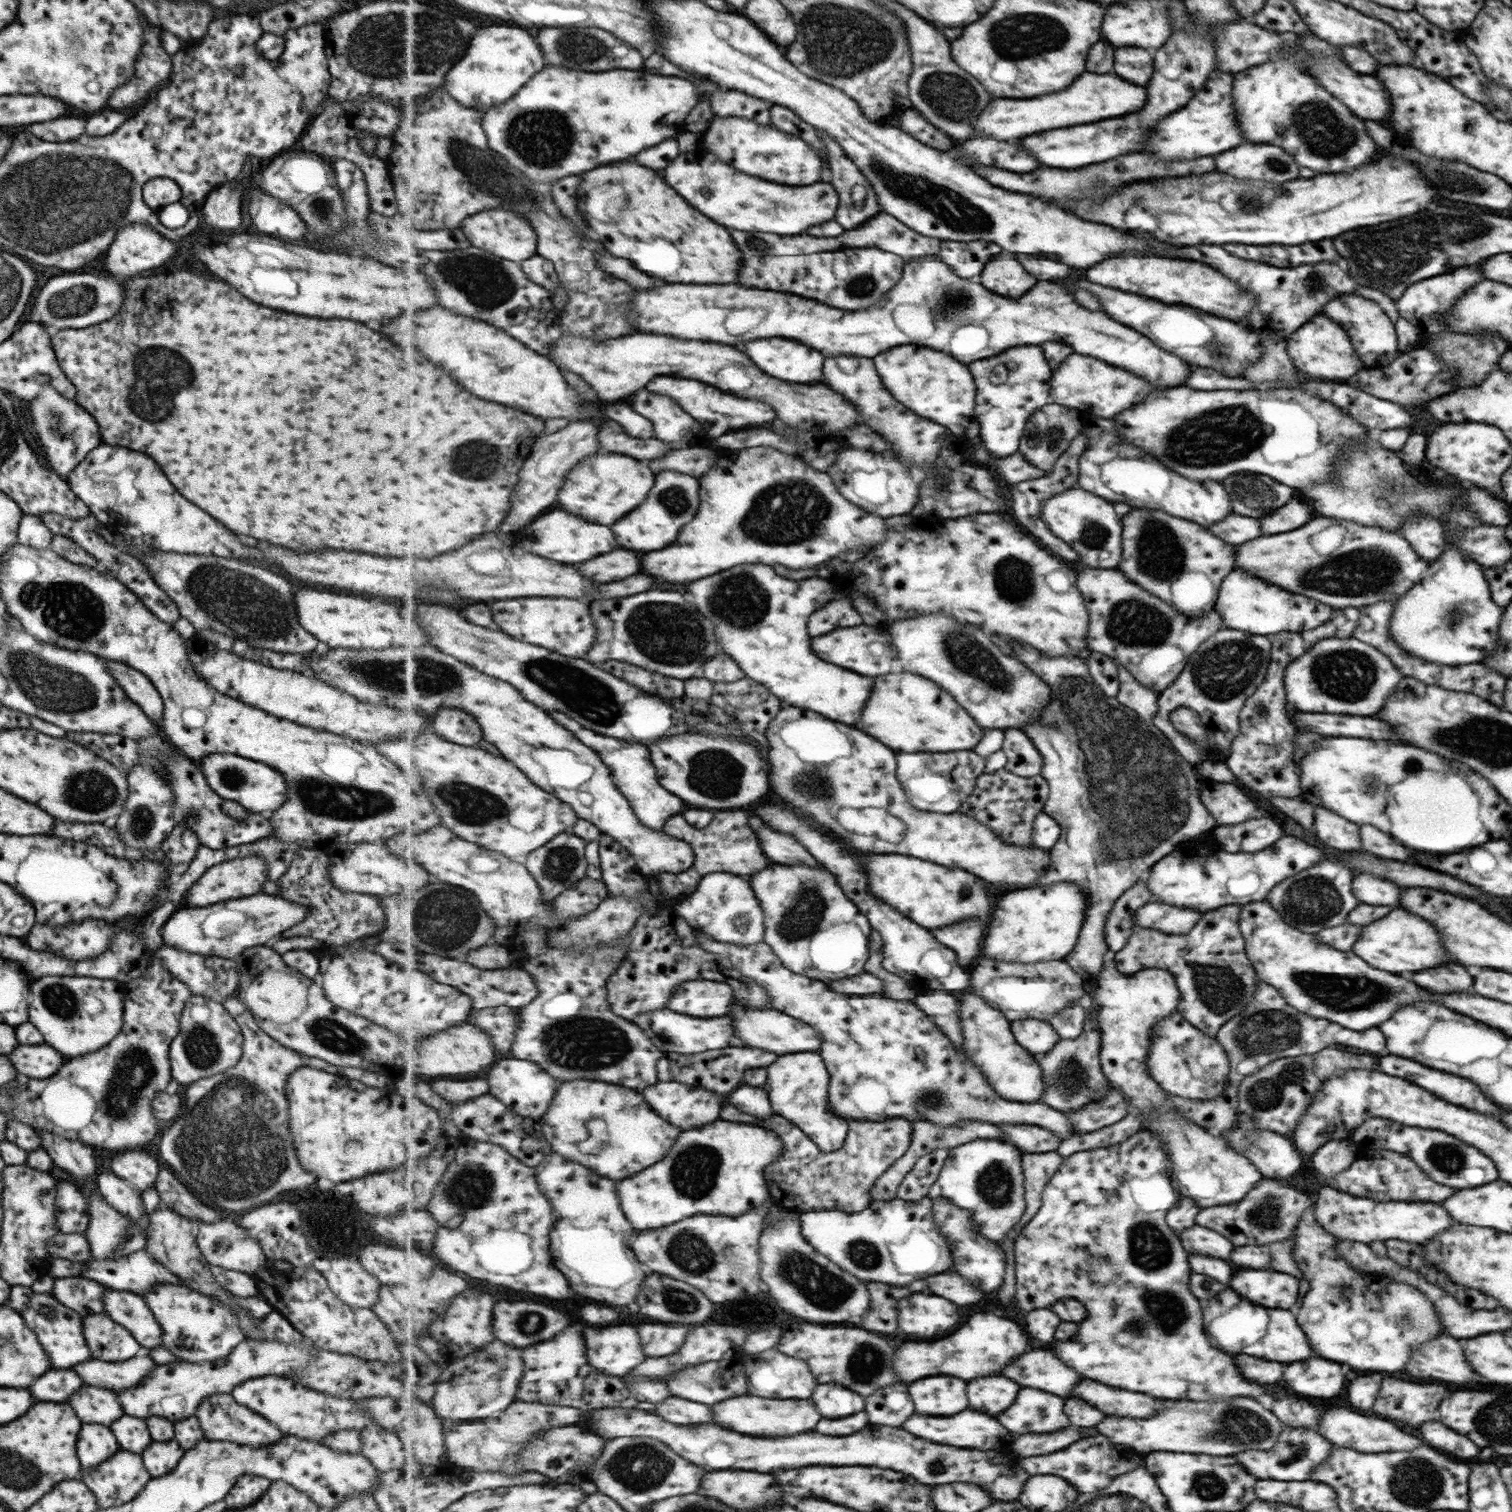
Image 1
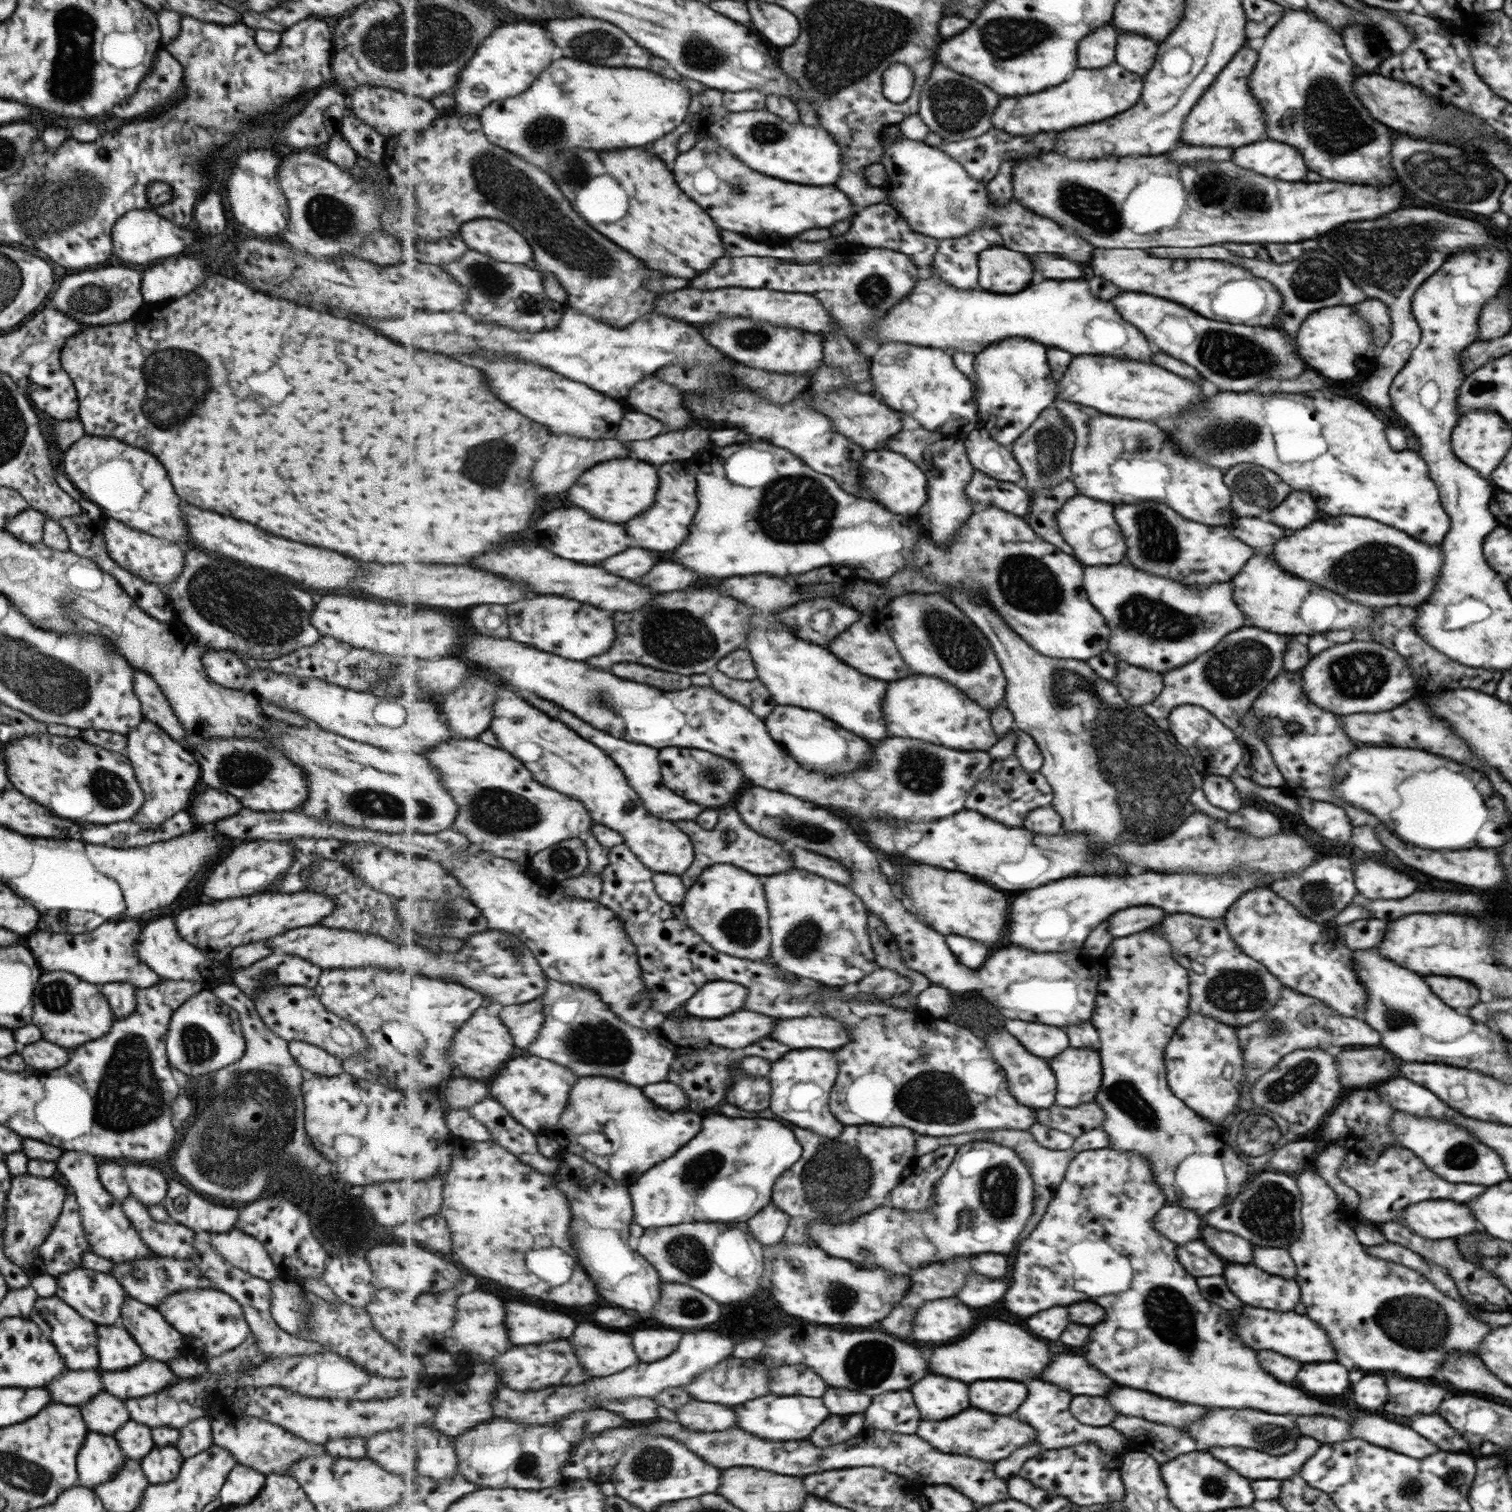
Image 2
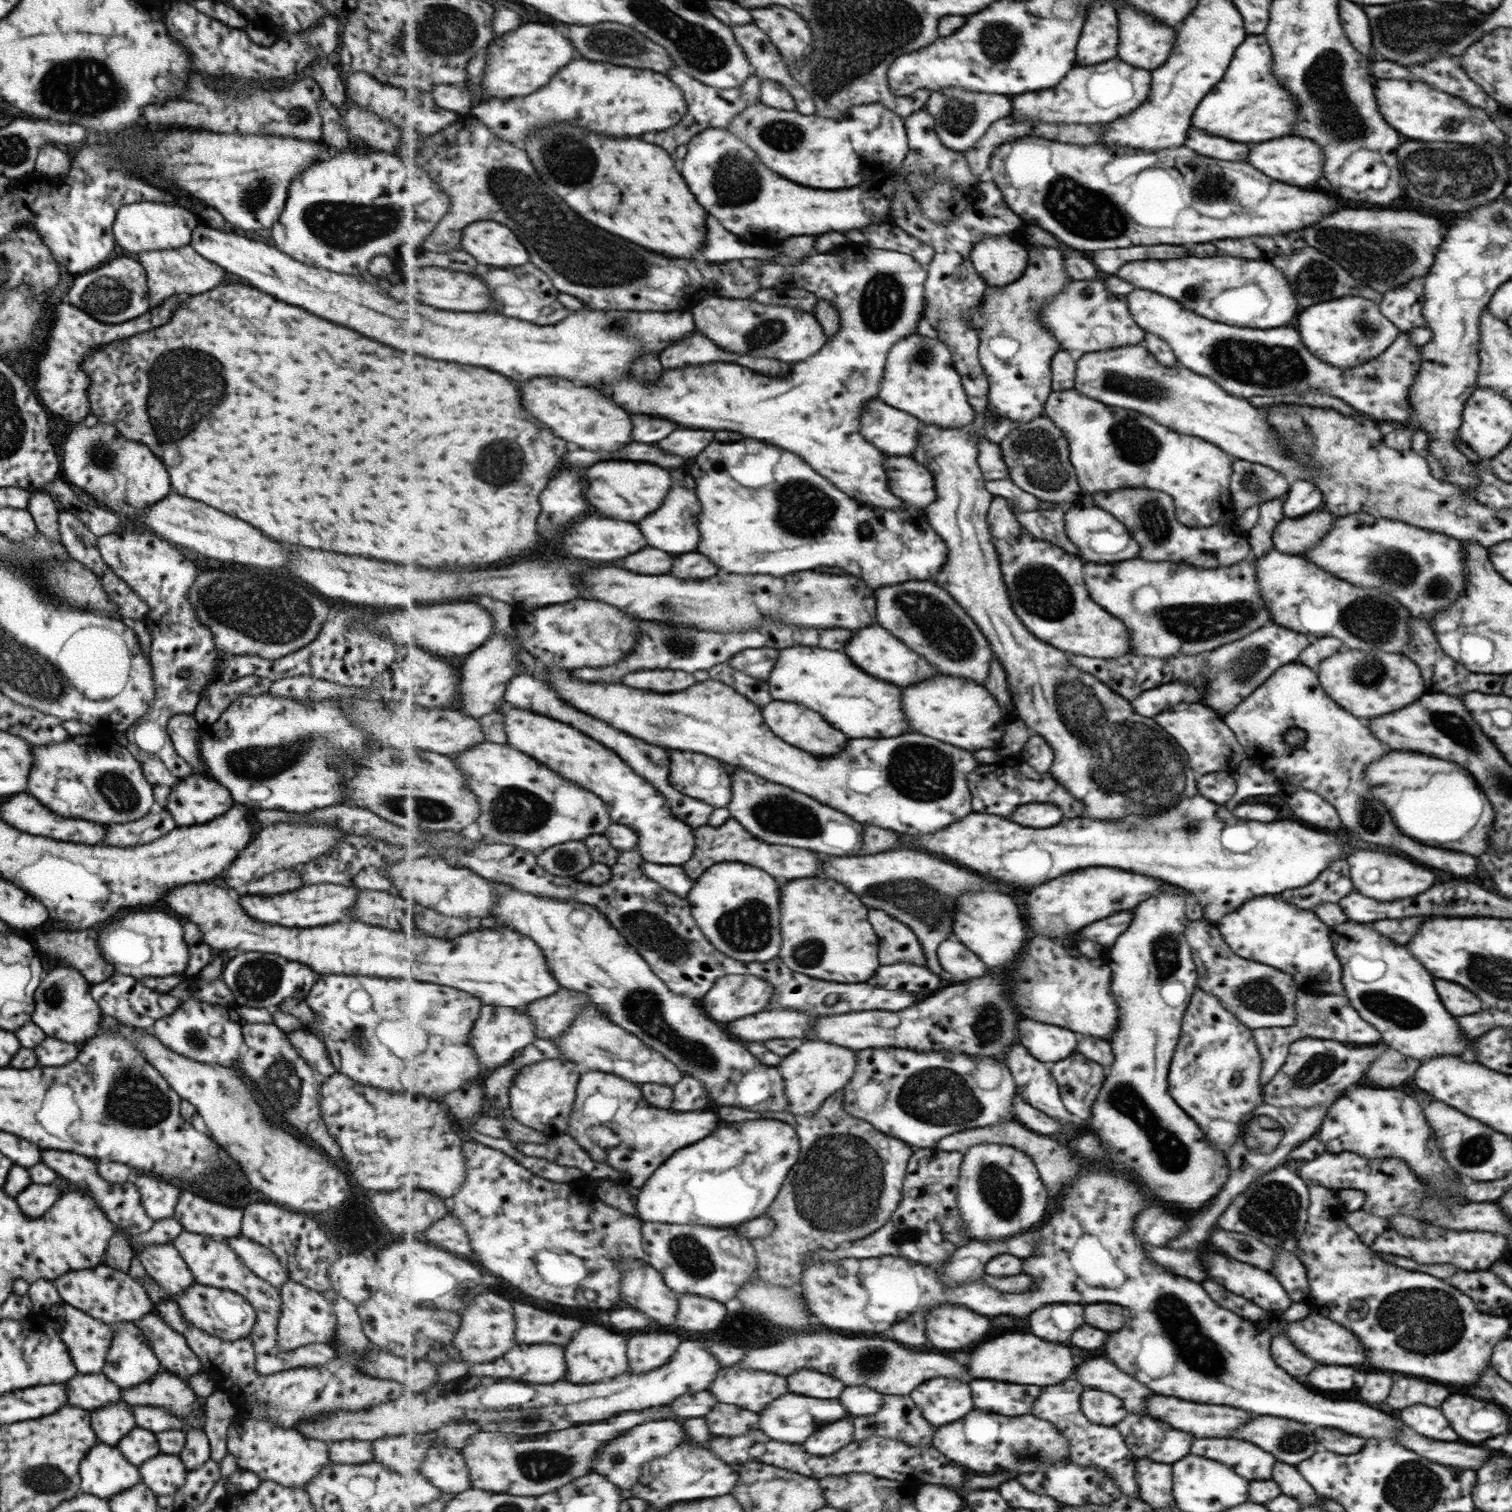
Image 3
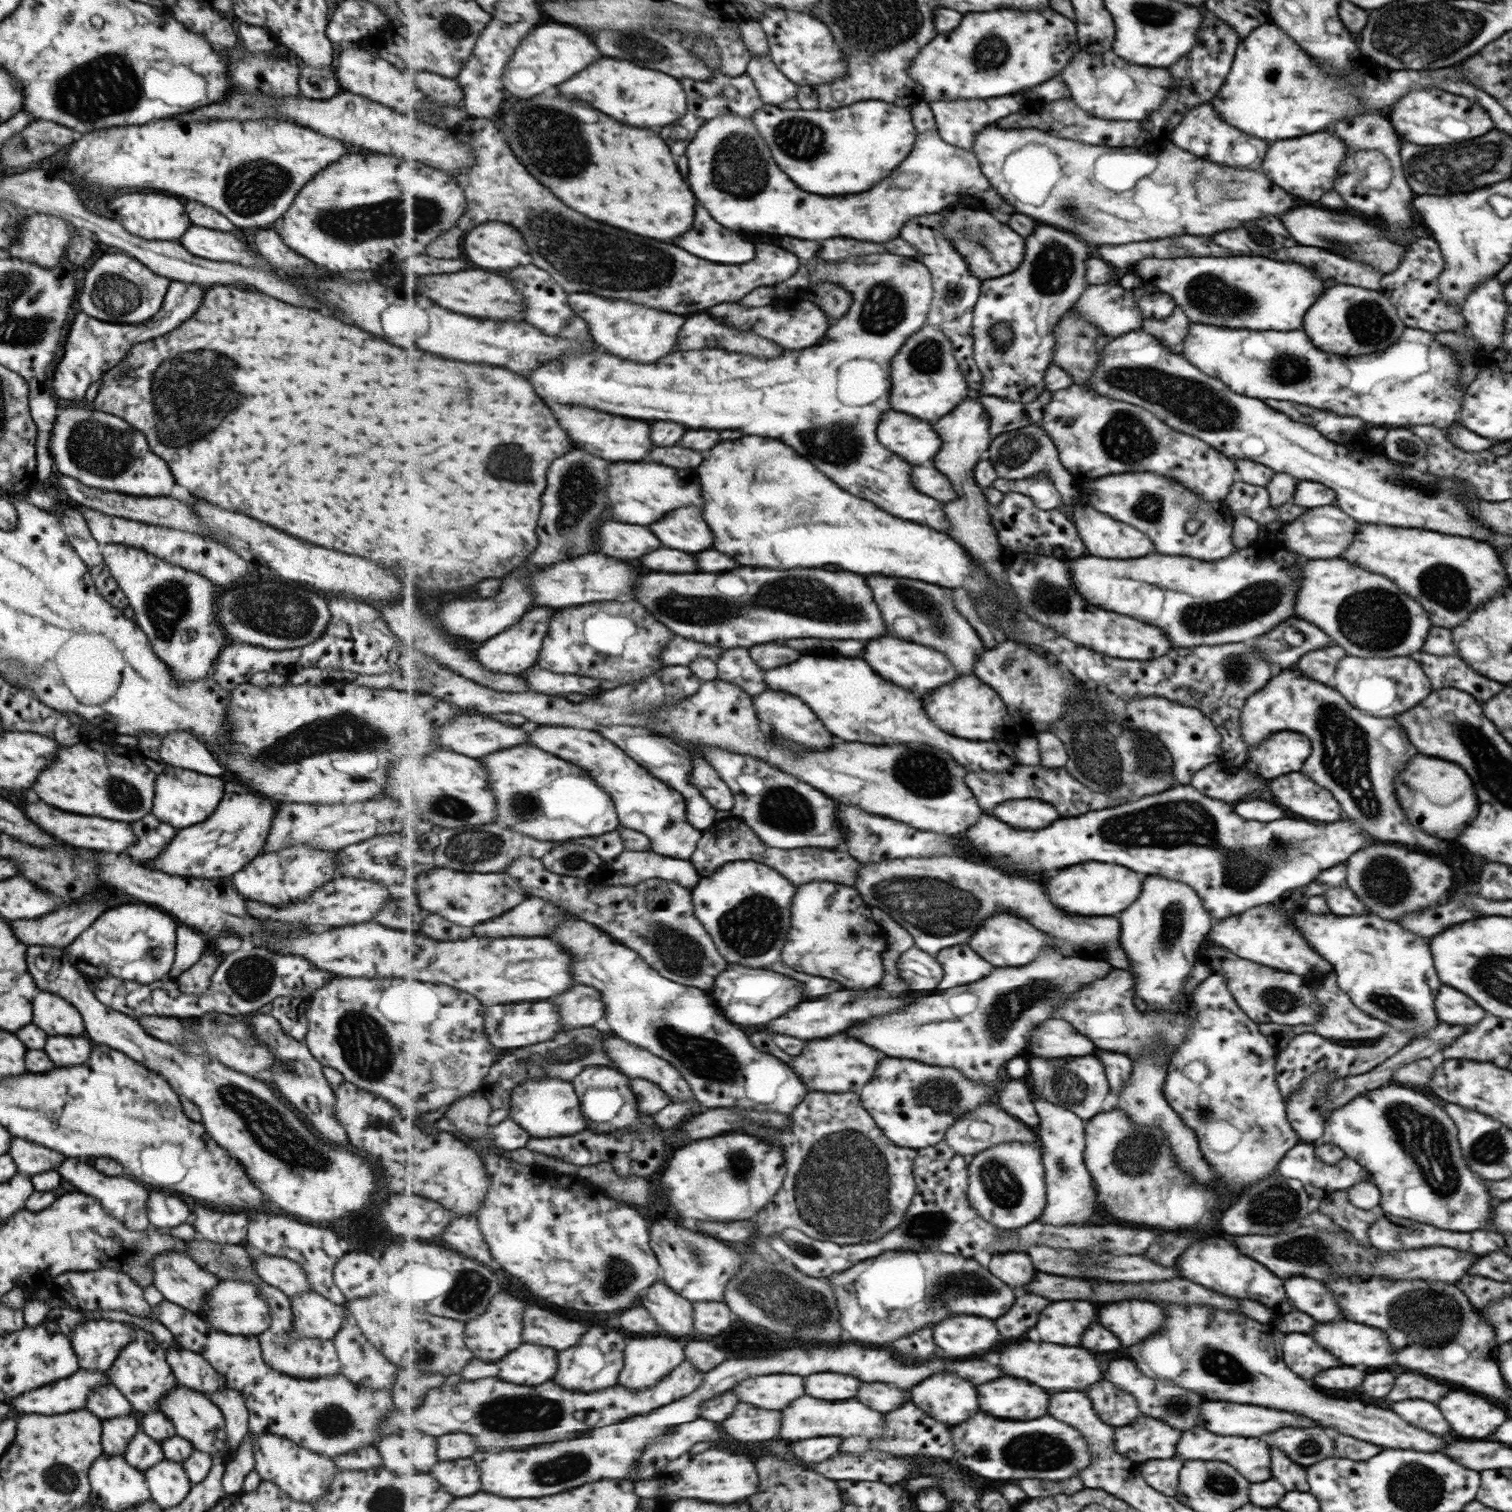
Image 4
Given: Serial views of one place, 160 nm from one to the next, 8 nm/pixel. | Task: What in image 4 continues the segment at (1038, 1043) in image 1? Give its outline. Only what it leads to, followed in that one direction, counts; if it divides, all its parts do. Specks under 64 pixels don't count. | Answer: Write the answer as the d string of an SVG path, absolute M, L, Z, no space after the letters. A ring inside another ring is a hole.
M1047 1020L1041 1024L1029 1044L1028 1054L1043 1058L1065 1058L1065 1056L1087 1056L1095 1049L1094 1044L1079 1034L1070 1022Z

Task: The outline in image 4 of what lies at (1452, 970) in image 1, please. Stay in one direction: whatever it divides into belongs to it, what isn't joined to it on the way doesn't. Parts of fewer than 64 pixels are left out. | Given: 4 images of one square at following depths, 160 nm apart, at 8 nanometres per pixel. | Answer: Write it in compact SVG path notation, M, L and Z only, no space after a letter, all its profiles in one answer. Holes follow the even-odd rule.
M1447 985L1441 986L1434 1007L1437 1018L1450 1025L1473 1027L1485 1014L1476 1001Z

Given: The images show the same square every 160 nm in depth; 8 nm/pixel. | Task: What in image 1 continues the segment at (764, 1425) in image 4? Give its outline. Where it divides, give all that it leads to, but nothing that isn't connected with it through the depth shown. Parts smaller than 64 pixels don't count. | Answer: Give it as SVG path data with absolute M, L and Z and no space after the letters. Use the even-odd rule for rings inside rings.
M669 1397L653 1411L673 1424L705 1424L713 1422L711 1406L679 1397Z

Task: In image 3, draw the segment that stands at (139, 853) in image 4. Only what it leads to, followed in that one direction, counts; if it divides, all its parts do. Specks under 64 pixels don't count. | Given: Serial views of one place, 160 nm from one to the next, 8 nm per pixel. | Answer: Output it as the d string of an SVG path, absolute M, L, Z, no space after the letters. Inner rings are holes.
M152 809L133 822L105 825L103 844L109 846L139 846L167 834L177 827L176 820L163 809Z

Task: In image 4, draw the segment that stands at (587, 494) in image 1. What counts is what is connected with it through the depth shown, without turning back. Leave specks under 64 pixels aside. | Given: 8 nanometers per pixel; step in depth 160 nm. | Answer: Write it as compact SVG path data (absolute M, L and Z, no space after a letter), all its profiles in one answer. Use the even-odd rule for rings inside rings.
M617 462L613 464L613 484L609 486L609 500L613 500L613 518L627 522L627 524L641 524L649 526L661 520L667 512L673 512L681 506L701 506L701 484L697 470L673 470L665 464L645 464L645 462Z

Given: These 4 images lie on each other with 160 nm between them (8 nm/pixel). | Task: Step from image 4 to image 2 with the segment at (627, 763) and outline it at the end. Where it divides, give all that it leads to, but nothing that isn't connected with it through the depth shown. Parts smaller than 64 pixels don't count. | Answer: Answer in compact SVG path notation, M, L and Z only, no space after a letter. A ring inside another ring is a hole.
M507 685L500 689L490 729L503 749L522 760L547 788L563 792L575 800L583 800L588 811L593 813L593 820L618 830L624 836L624 842L649 870L677 875L689 870L695 862L695 848L689 836L673 822L659 820L648 811L643 797L629 784L624 770L607 752L581 738L567 724L533 708L529 702L511 692Z

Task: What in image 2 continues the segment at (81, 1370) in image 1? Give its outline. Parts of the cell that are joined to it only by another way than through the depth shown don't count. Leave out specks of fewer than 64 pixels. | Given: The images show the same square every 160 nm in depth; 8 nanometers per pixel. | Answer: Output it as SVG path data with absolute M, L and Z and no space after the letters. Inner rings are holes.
M145 1357L136 1365L119 1370L119 1372L103 1372L101 1374L101 1384L103 1388L121 1398L121 1401L126 1398L137 1398L153 1394L165 1385L173 1382L174 1374L168 1365L161 1361L156 1361Z

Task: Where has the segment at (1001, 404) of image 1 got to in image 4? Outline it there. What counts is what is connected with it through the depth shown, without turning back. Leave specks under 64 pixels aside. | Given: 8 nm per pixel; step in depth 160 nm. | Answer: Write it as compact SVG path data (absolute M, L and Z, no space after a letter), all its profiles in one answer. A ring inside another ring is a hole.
M1039 226L1027 238L1027 252L1021 268L1007 276L987 279L974 308L974 357L983 373L983 388L979 396L994 396L1013 402L1033 402L1048 390L1046 371L1056 354L1056 326L1068 314L1070 307L1088 288L1085 260L1093 252L1086 241L1075 233L1053 226Z

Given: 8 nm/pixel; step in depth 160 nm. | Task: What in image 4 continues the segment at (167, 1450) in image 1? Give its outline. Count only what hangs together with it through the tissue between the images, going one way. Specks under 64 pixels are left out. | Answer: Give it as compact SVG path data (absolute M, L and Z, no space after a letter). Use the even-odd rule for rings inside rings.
M165 1458L142 1473L150 1499L162 1509L181 1502L193 1485L189 1482L182 1463Z

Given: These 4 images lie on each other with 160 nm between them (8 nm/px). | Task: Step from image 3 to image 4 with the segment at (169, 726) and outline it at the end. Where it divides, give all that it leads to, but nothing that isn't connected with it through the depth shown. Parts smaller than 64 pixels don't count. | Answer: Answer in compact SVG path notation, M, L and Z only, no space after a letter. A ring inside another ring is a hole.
M171 731L165 735L159 745L159 756L168 766L201 775L219 777L225 771L213 752L185 731Z

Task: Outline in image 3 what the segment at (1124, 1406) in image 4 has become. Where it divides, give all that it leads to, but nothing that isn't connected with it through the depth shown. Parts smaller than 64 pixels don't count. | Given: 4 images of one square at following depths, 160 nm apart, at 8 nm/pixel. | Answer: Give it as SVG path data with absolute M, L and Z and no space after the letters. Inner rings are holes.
M1085 1390L1085 1417L1093 1424L1114 1425L1125 1416L1122 1401L1099 1390Z

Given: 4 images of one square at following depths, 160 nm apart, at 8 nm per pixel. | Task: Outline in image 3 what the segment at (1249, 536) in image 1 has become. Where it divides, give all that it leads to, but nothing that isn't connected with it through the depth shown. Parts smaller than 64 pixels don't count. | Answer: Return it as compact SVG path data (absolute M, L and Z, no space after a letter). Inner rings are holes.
M1323 509L1295 518L1283 517L1271 533L1274 549L1302 556L1307 549L1322 541L1335 518Z

